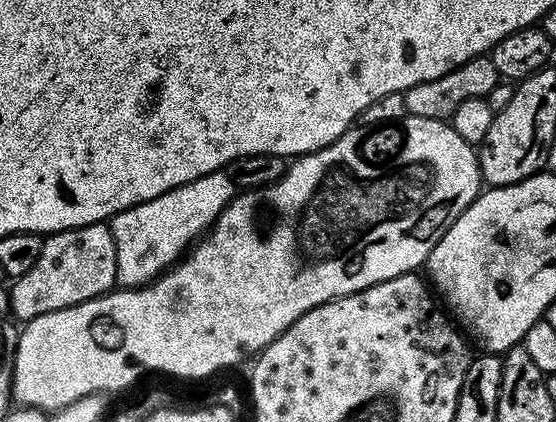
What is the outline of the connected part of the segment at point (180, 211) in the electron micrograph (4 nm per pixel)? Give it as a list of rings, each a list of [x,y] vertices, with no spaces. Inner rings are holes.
[[[226,171],[214,172],[111,217],[109,227],[116,246],[116,281],[124,288],[137,288],[163,275],[210,229],[221,210],[225,210],[225,206],[229,206],[236,195],[235,184],[228,178]]]

